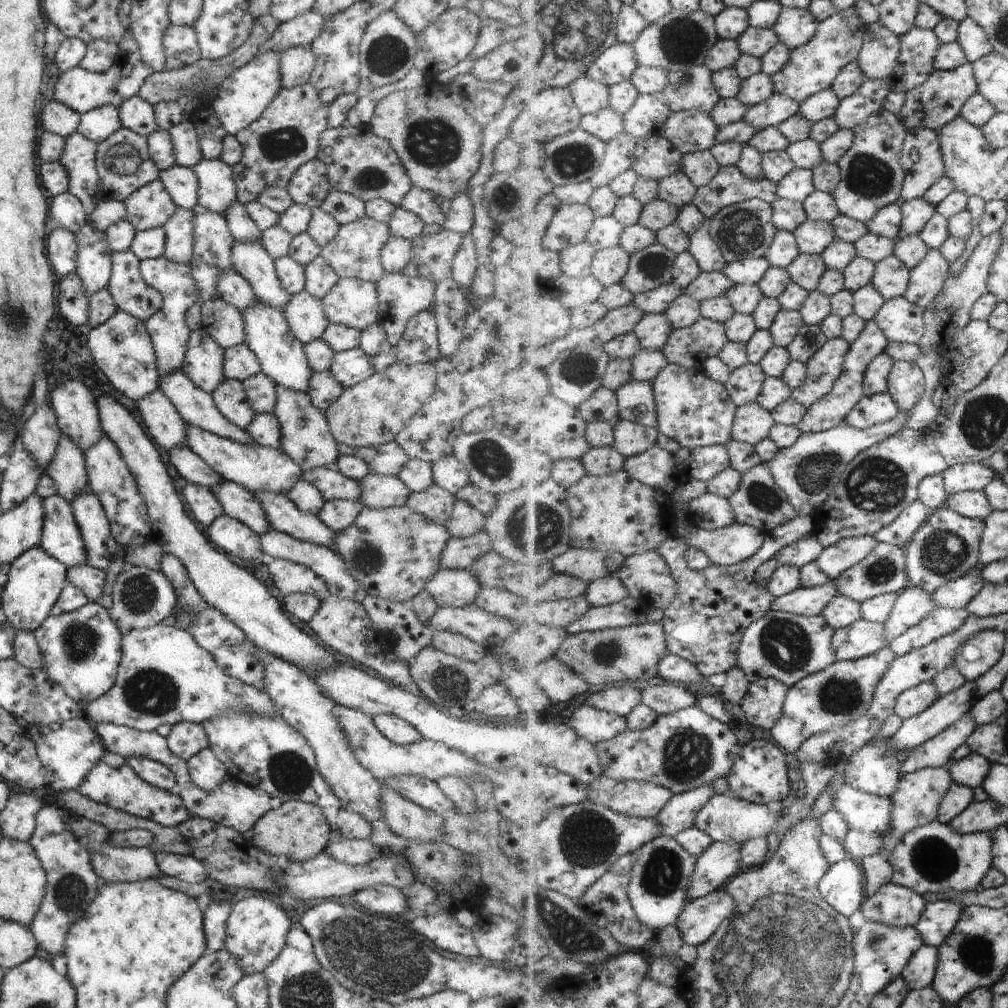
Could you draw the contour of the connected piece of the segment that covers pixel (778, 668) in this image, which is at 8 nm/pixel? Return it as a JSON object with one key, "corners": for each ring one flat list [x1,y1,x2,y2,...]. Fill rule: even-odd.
{"corners":[[773,608,743,636,739,666,746,671,752,683,772,677,789,687,796,686,803,678,818,674,839,661,833,643,836,631,824,614,809,617]]}

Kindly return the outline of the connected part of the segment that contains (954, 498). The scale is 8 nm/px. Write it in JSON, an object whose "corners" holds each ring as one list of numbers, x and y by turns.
{"corners":[[962,491,949,495,947,506,965,517,986,521,995,511,986,491]]}

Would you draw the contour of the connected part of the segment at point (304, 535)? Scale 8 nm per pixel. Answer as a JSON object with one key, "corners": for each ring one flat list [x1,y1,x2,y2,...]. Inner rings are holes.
{"corners":[[260,491,253,494,261,504,266,520,272,528,318,546,328,547,335,539,332,532,317,515,303,513,285,495,272,491]]}

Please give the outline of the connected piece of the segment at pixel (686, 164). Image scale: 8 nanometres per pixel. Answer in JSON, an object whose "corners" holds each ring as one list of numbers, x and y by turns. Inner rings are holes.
{"corners":[[713,149,684,155,683,170,700,189,710,184,721,172,722,167,721,162,715,157]]}

